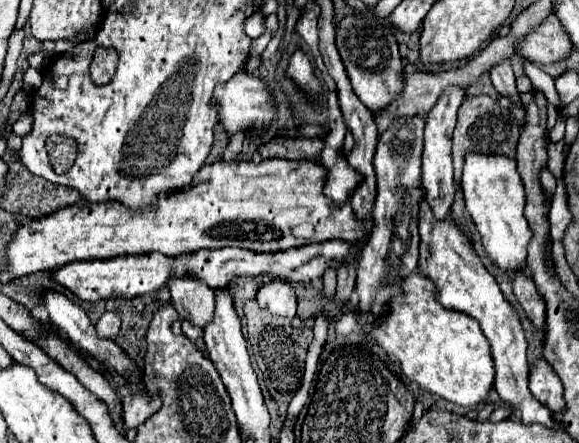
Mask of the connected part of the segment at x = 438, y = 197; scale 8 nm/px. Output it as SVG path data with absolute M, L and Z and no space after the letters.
M447 87L441 99L433 105L427 113L427 127L425 127L425 149L422 153L421 185L425 189L425 201L431 205L431 211L437 219L447 219L453 207L453 161L451 161L451 137L457 121L457 109L465 99L463 87Z

